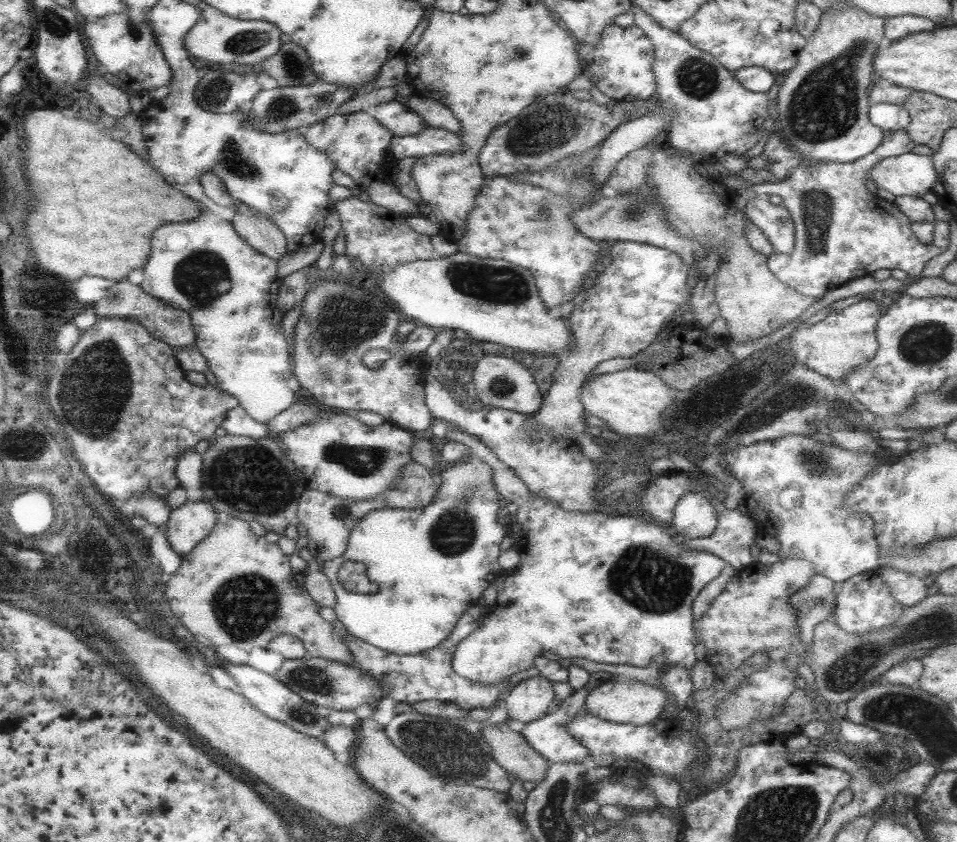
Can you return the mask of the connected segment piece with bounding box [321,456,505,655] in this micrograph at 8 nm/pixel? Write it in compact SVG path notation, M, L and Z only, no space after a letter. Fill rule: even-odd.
M469 456L459 463L445 465L443 470L437 468L435 496L427 506L409 511L383 508L368 512L353 525L341 557L321 562L321 572L334 592L332 609L336 622L341 623L349 635L391 654L420 654L437 646L451 632L463 612L477 603L481 592L503 573L496 560L502 551L499 543L505 531L496 519L499 496L488 467ZM346 560L363 566L369 581L379 586L375 594L363 596L341 588L336 580L336 570Z

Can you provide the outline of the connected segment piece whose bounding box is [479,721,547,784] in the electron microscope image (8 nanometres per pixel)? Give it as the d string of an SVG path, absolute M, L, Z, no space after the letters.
M507 721L481 727L481 738L491 752L495 762L522 782L539 783L545 777L545 758L537 754L520 733L509 729Z

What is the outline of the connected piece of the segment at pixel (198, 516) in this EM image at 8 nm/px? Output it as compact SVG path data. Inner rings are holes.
M205 500L185 501L181 506L171 509L164 526L171 550L180 555L191 551L209 534L218 516L214 508Z

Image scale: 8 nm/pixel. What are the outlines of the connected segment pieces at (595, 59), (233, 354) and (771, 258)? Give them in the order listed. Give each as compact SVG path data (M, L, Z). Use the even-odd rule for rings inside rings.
M614 24L605 27L595 44L577 43L576 53L585 68L591 72L595 88L615 103L633 103L645 100L655 90L651 71L653 45L636 26L621 28Z
M201 200L197 205L197 218L175 226L161 226L153 232L149 260L142 266L143 279L138 286L147 296L189 313L195 336L194 347L205 359L207 370L215 377L217 386L233 396L249 418L265 424L295 403L287 364L290 355L281 329L283 313L275 304L281 278L276 273L276 262L251 249L237 235L229 220L214 214L211 206Z
M904 130L885 131L881 143L873 152L860 159L847 163L816 163L813 166L797 166L793 168L782 181L752 184L749 181L733 175L720 174L718 182L733 191L751 189L753 195L759 197L779 196L780 205L789 212L793 222L794 242L789 254L771 253L766 257L769 272L776 276L785 286L802 295L821 297L828 290L855 278L863 278L879 268L899 268L909 276L918 276L925 268L925 263L933 256L941 253L941 249L932 244L921 243L909 228L912 223L897 207L884 202L876 194L871 194L865 187L865 170L869 170L877 160L887 156L899 156L911 152L913 142Z

